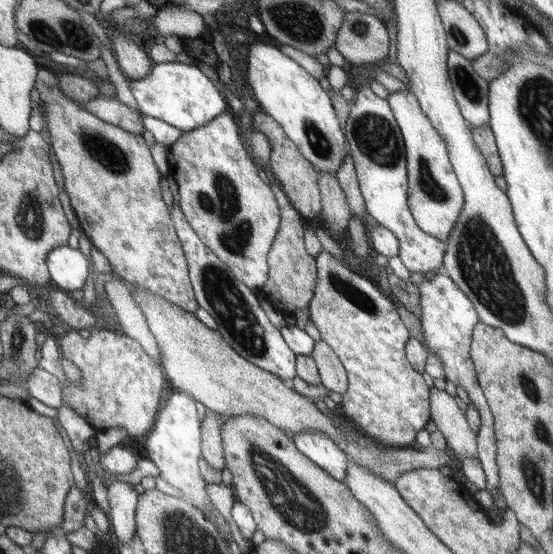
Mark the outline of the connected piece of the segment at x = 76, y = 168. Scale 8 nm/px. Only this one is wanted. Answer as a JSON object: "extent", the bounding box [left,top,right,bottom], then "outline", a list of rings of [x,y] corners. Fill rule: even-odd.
{"extent":[36,68,457,485],"outline":[[[40,68],[38,70],[37,75],[37,88],[36,97],[37,101],[42,103],[42,113],[44,113],[44,121],[46,121],[46,128],[48,129],[48,136],[50,139],[50,146],[54,151],[55,158],[58,161],[60,170],[62,171],[62,177],[64,177],[64,192],[68,196],[68,200],[70,203],[70,208],[73,208],[75,212],[75,216],[78,220],[78,225],[81,228],[81,232],[86,235],[86,238],[91,242],[92,246],[102,254],[102,256],[106,257],[109,265],[111,266],[111,272],[120,276],[126,280],[128,284],[135,288],[134,292],[131,293],[133,299],[136,301],[136,304],[140,307],[140,310],[145,314],[144,318],[146,318],[146,324],[148,326],[149,331],[153,334],[155,338],[160,360],[159,364],[162,365],[162,368],[165,369],[166,378],[170,380],[170,384],[173,390],[178,390],[182,392],[187,392],[190,396],[194,397],[194,400],[198,400],[200,404],[203,404],[208,411],[215,412],[216,414],[226,416],[242,416],[243,414],[251,414],[252,416],[262,416],[265,417],[270,424],[276,425],[281,429],[282,432],[286,430],[286,432],[290,432],[290,434],[297,435],[299,432],[324,432],[325,436],[330,436],[333,439],[333,443],[337,445],[338,448],[341,448],[342,452],[345,452],[345,455],[349,457],[354,464],[360,464],[362,468],[369,469],[369,472],[377,473],[377,476],[380,476],[382,480],[388,480],[390,484],[394,485],[395,480],[398,476],[403,476],[404,473],[410,472],[415,468],[439,468],[440,466],[449,466],[452,469],[457,467],[457,462],[453,462],[454,460],[450,459],[450,452],[444,453],[443,450],[438,450],[436,448],[432,448],[431,446],[428,448],[424,448],[423,451],[419,451],[419,447],[407,447],[407,448],[399,448],[399,447],[385,447],[384,445],[378,444],[374,442],[372,439],[364,436],[358,428],[356,428],[352,424],[348,424],[353,427],[354,440],[355,442],[347,442],[341,433],[341,430],[337,427],[337,424],[334,423],[334,420],[331,420],[328,416],[324,415],[318,408],[315,408],[314,401],[308,397],[304,397],[299,395],[294,391],[294,389],[287,388],[282,384],[282,381],[274,376],[273,373],[266,372],[265,369],[258,368],[257,365],[254,365],[251,361],[247,361],[245,357],[242,357],[217,331],[209,329],[208,326],[202,325],[202,322],[198,321],[198,318],[193,316],[194,310],[196,310],[197,301],[196,296],[193,292],[192,282],[189,280],[188,273],[188,264],[186,261],[186,256],[184,255],[184,250],[181,248],[181,241],[178,240],[176,227],[173,224],[172,218],[169,216],[169,210],[164,205],[162,201],[162,196],[160,196],[160,174],[158,174],[158,170],[156,170],[157,166],[154,166],[154,162],[152,162],[153,158],[150,158],[150,152],[148,152],[148,148],[146,148],[146,144],[144,144],[144,140],[142,140],[142,135],[135,135],[134,133],[126,132],[125,129],[118,128],[118,125],[110,125],[106,121],[102,121],[100,118],[93,116],[92,113],[86,112],[81,105],[74,103],[71,99],[68,99],[67,96],[60,90],[58,90],[58,84],[56,84],[56,75],[47,68]]]}

